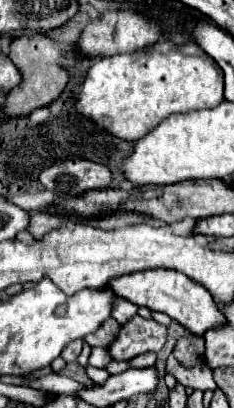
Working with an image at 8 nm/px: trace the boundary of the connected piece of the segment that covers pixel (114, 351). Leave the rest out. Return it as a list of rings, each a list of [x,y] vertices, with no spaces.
[[[134,315],[120,327],[116,339],[108,345],[108,353],[114,361],[130,361],[140,353],[158,353],[166,343],[166,327],[154,319]]]

